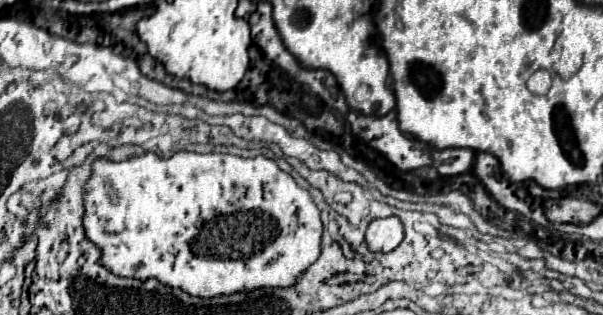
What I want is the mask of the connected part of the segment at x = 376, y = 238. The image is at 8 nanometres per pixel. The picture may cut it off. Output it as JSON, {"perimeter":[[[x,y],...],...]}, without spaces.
{"perimeter":[[[398,217],[376,219],[366,229],[366,243],[374,253],[390,253],[404,239],[404,227]]]}

